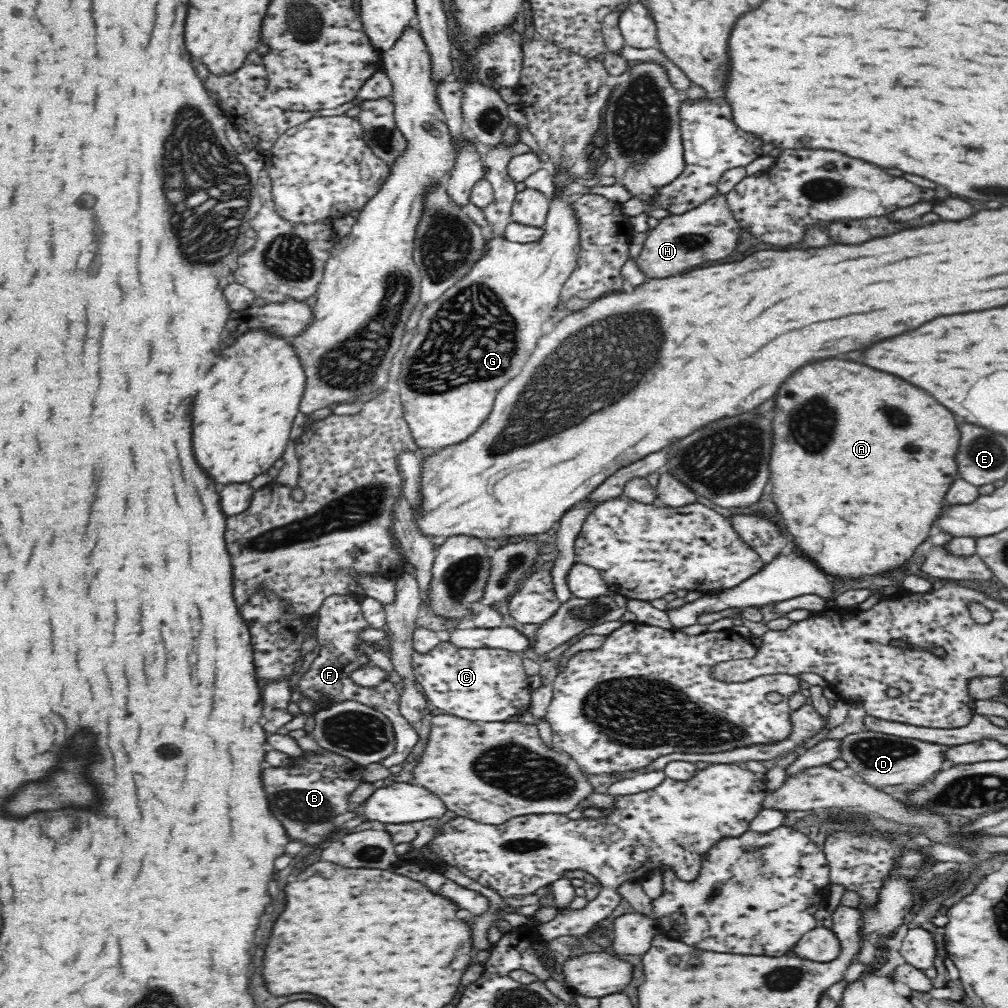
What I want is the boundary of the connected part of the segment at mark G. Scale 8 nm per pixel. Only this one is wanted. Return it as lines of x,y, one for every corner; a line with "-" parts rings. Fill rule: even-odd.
556,197
542,238
528,244
513,243
485,230
480,260
464,274
466,278
422,312
398,374
403,417
422,450
438,450
466,440
492,412
498,390
522,372
542,336
542,324
559,307
563,286
576,268
580,239
574,214
570,203
-
482,290
486,290
486,306
482,306

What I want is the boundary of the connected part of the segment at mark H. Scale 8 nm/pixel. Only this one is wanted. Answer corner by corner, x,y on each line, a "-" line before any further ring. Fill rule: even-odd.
716,194
704,201
701,206
685,214
670,215
660,220
658,226
649,230
648,237
636,259
648,280
676,276
702,262
730,256
736,250
741,230
733,213
730,212
724,195
-
700,246
710,246
710,248
700,248

